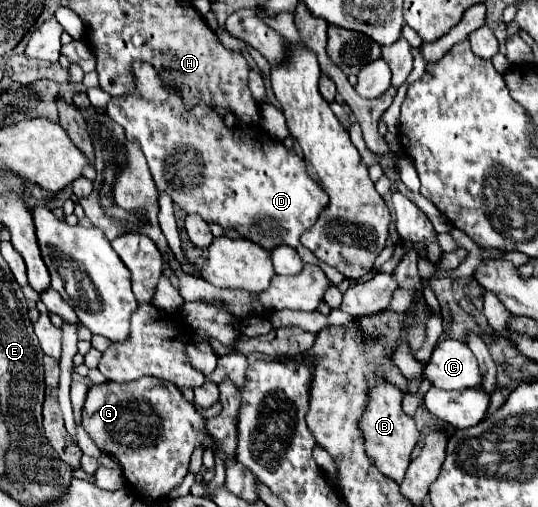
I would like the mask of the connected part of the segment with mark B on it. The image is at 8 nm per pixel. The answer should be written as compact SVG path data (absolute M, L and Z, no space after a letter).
M377 381L369 393L369 405L363 417L359 417L359 429L365 439L367 457L385 473L385 477L393 479L395 483L403 481L405 471L411 463L411 453L419 443L419 429L413 417L401 411L401 397L403 393L395 385L389 385L389 381Z

